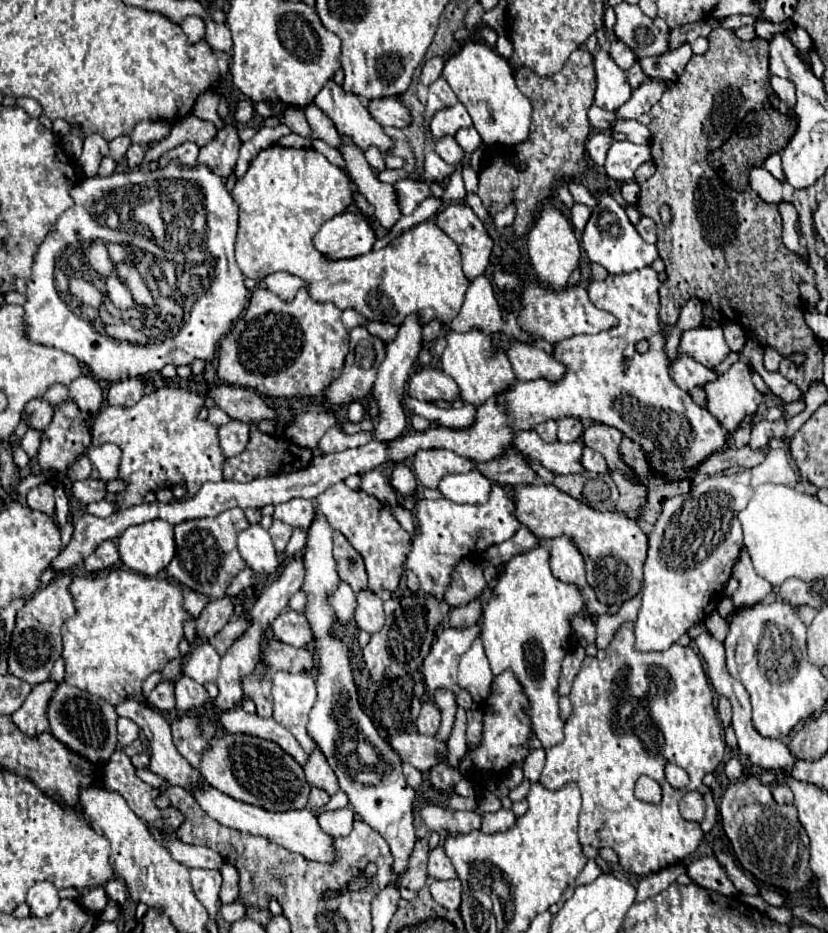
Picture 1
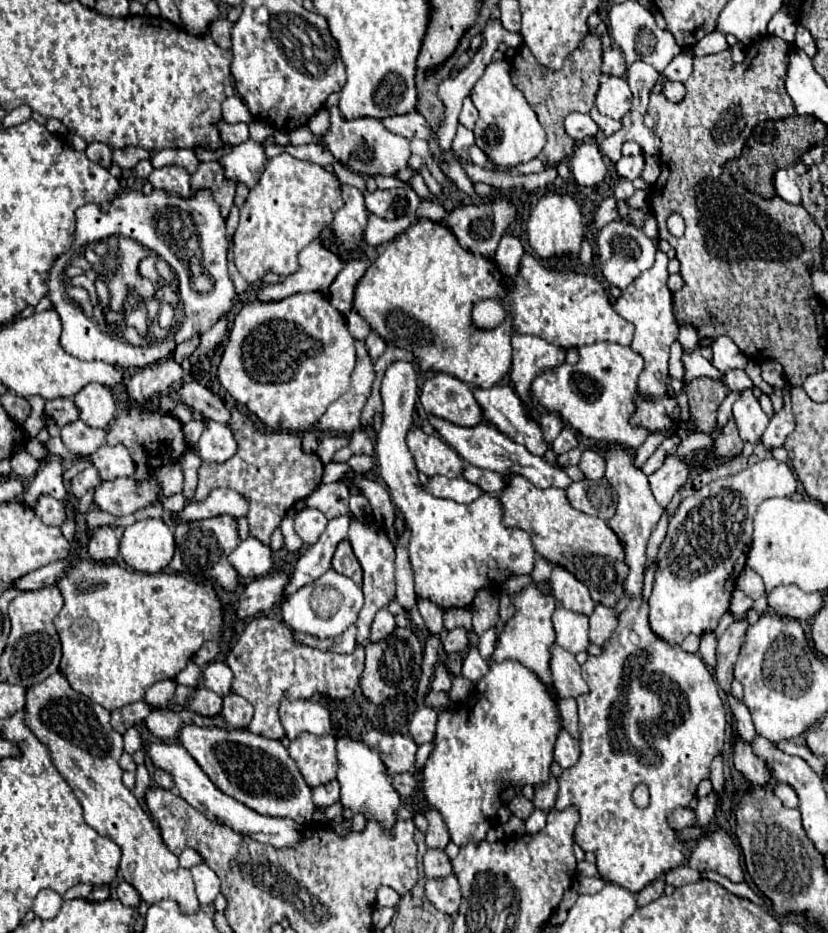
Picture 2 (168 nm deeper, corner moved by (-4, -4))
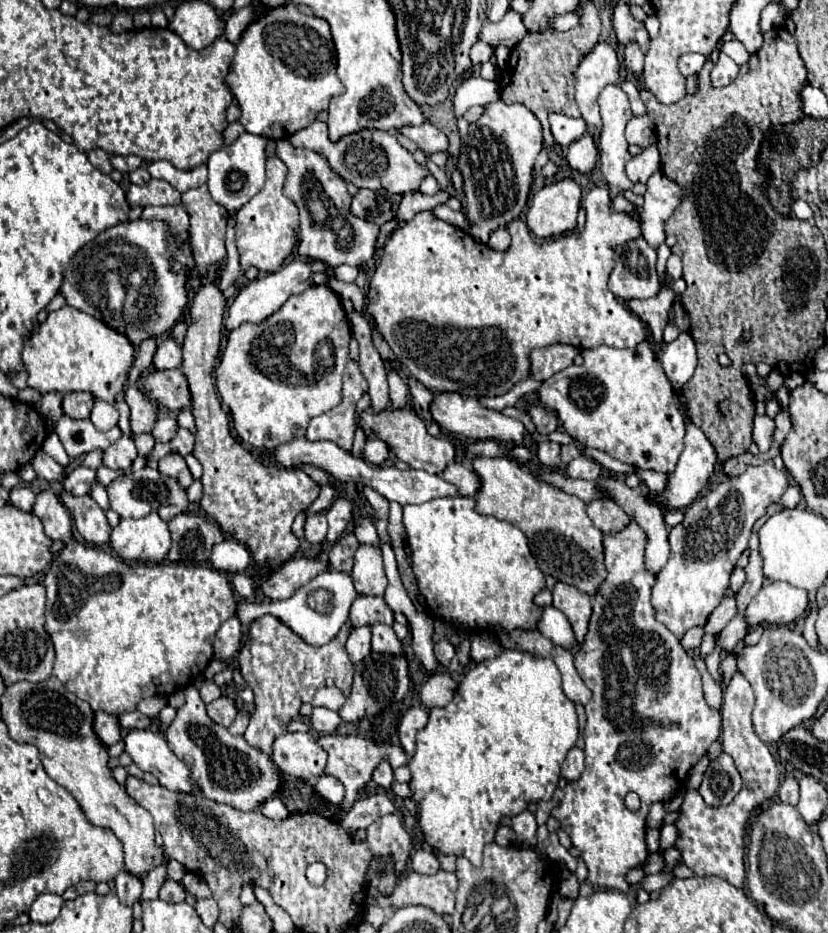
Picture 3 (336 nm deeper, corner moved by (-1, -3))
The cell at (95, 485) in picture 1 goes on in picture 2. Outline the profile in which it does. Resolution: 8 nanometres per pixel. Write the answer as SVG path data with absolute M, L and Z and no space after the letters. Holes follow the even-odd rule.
M115 478L111 482L101 482L95 488L93 502L113 516L127 516L139 508L157 504L161 496L159 484L153 486L149 480L137 484L131 478Z

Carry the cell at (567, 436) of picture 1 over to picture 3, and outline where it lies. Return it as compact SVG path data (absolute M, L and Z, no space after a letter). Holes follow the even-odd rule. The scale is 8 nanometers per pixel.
M544 441L538 445L538 461L542 467L546 469L556 469L562 461L560 461L560 445L558 443L550 443L550 441Z

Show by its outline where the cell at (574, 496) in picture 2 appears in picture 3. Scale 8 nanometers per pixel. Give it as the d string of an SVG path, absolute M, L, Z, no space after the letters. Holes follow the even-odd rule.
M610 499L592 501L586 509L588 509L588 517L590 517L592 525L596 529L600 529L602 533L618 533L630 523L630 517L626 515L626 511L620 509Z

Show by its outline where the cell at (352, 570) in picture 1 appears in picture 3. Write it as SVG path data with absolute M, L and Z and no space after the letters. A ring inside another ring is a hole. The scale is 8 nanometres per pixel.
M352 533L340 537L332 545L332 549L328 553L330 567L336 569L336 571L342 571L342 573L350 573L352 571L352 565L354 565L354 551L358 547L360 547L360 543L358 543L358 539Z

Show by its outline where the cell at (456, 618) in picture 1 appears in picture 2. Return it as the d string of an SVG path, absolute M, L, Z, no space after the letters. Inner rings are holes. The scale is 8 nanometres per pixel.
M453 628L453 630L447 632L447 636L441 638L441 642L443 642L443 648L445 648L447 654L459 654L459 652L467 650L469 636L467 636L467 630Z

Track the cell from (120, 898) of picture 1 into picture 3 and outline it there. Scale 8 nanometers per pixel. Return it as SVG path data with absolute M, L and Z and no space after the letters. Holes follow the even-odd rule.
M122 871L118 877L116 877L116 893L118 893L118 899L124 903L124 905L134 905L136 901L140 901L140 895L142 895L142 881L128 873L128 871Z

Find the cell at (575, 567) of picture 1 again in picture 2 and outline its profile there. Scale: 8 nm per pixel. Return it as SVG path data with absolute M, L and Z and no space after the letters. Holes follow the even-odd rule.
M553 566L549 584L551 584L551 590L553 590L555 598L559 598L559 604L563 608L583 612L583 614L591 616L591 612L595 608L595 602L591 600L587 586L581 584L567 568Z

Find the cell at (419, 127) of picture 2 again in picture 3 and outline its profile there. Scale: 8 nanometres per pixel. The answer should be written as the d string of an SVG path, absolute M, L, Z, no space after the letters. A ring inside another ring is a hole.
M424 123L422 127L404 127L398 131L410 137L426 155L448 149L448 137L440 129L436 129L432 123Z

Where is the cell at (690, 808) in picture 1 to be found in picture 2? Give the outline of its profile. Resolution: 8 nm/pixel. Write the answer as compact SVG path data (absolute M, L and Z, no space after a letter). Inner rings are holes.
M687 806L685 808L677 808L671 814L671 826L675 826L675 830L683 830L683 828L693 826L695 818L697 818L697 814L695 814L693 808L687 808Z

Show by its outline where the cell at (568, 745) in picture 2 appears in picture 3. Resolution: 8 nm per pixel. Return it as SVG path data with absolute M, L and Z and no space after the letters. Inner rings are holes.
M572 747L562 765L562 777L568 781L576 781L580 779L582 771L584 771L584 751L578 747Z

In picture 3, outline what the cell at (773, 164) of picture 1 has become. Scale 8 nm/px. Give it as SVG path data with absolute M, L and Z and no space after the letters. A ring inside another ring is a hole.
M796 199L794 203L792 203L792 211L794 211L794 215L798 217L798 219L804 219L804 221L810 221L812 219L812 209L808 207L808 203L806 201L802 201L802 199Z

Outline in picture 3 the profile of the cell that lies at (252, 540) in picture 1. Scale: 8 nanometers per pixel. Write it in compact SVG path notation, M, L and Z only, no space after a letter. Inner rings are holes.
M224 539L222 543L212 547L210 565L218 571L226 573L240 573L250 565L252 557L244 545L240 545L236 539Z

